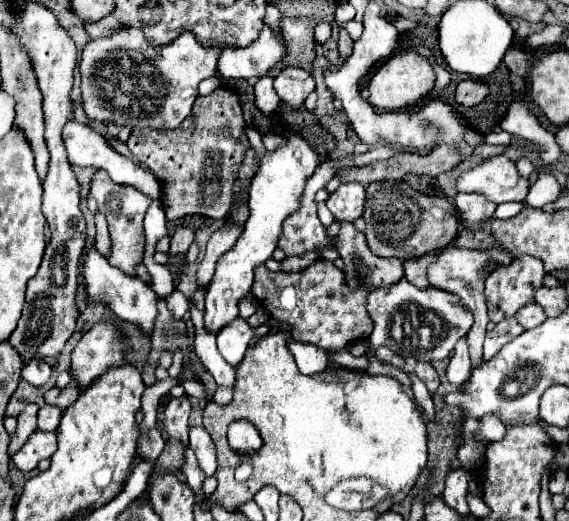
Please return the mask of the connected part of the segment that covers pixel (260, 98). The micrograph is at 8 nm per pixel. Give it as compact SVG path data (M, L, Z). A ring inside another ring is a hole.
M269 76L259 78L255 84L255 104L263 112L263 116L269 120L269 126L275 134L283 136L285 142L273 150L267 152L261 160L261 166L249 186L249 210L251 216L235 242L235 246L221 256L217 262L215 276L207 288L207 298L205 298L205 328L213 334L217 334L225 324L235 320L239 316L237 304L243 296L251 294L251 284L253 284L253 268L263 264L265 260L271 258L273 250L277 248L277 242L281 238L283 222L289 214L299 210L301 194L305 188L305 182L315 174L319 166L317 152L313 146L301 136L301 132L293 132L287 128L287 124L281 120L281 100L277 98L277 92L273 90L273 80Z

